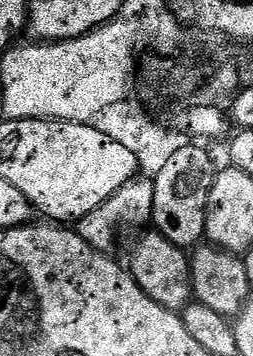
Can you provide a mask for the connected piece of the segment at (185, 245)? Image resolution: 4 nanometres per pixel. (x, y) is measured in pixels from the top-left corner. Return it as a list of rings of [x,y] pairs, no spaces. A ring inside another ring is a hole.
[[[193,142],[168,159],[162,172],[154,177],[152,224],[155,231],[174,242],[174,246],[185,250],[195,249],[206,236],[204,227],[208,213],[208,191],[212,189],[218,171],[208,153],[206,148],[199,148]]]

